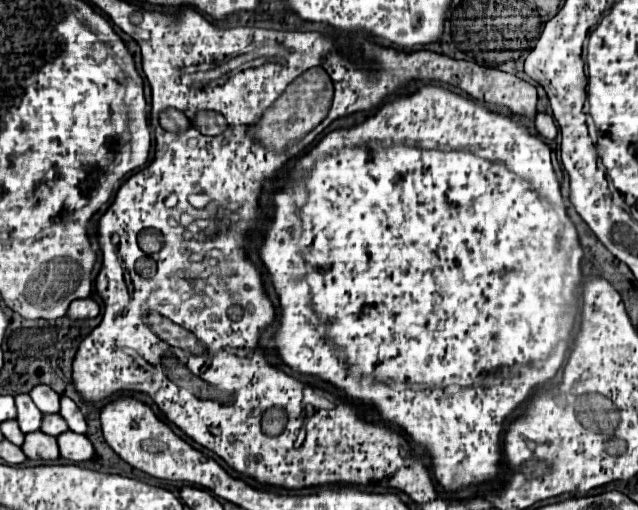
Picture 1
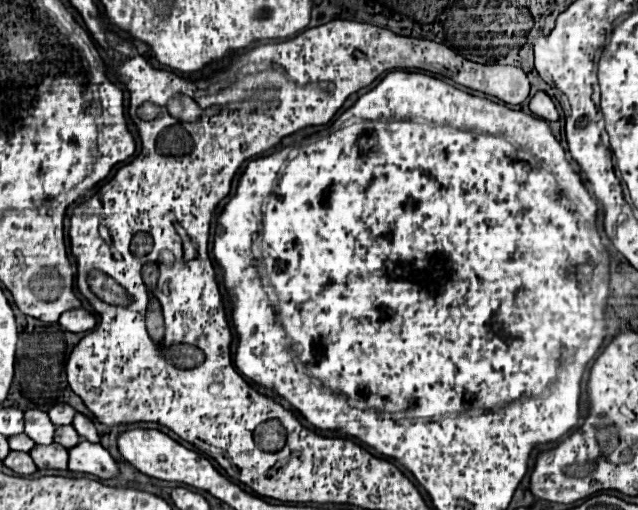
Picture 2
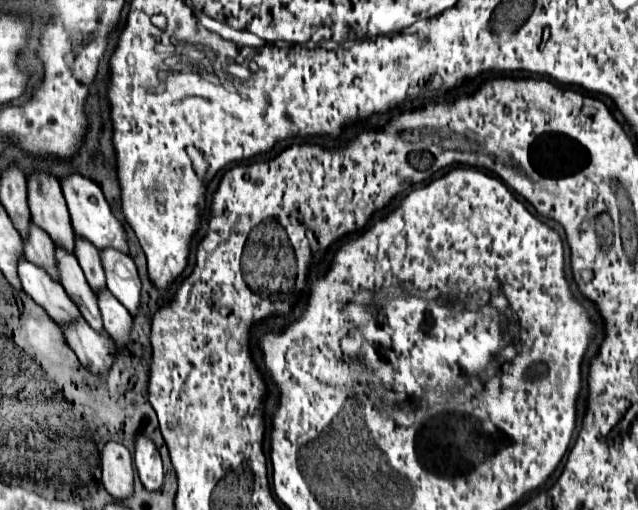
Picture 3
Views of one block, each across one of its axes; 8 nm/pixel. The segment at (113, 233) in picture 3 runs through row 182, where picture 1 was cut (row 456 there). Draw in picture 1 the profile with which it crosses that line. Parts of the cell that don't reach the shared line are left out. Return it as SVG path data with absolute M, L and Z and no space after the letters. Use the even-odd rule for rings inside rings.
M64 432L58 436L58 446L60 446L60 456L74 460L74 462L86 462L96 456L92 442L82 434L78 436L76 432Z

